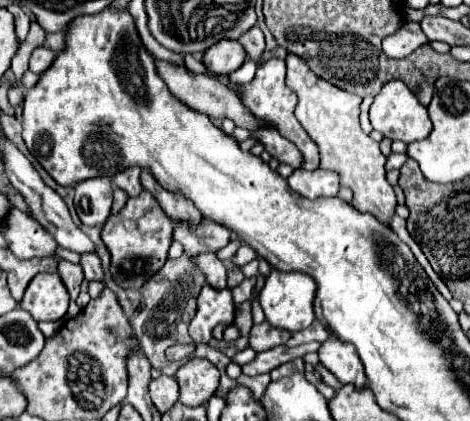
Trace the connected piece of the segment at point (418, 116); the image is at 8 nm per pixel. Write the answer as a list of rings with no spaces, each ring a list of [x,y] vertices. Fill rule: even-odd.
[[[390,80],[374,96],[374,102],[370,106],[370,122],[372,122],[374,130],[382,132],[386,138],[402,140],[406,144],[424,140],[432,132],[432,124],[430,124],[426,108],[416,100],[416,96],[412,96],[412,92],[408,90],[408,86],[402,80]]]

